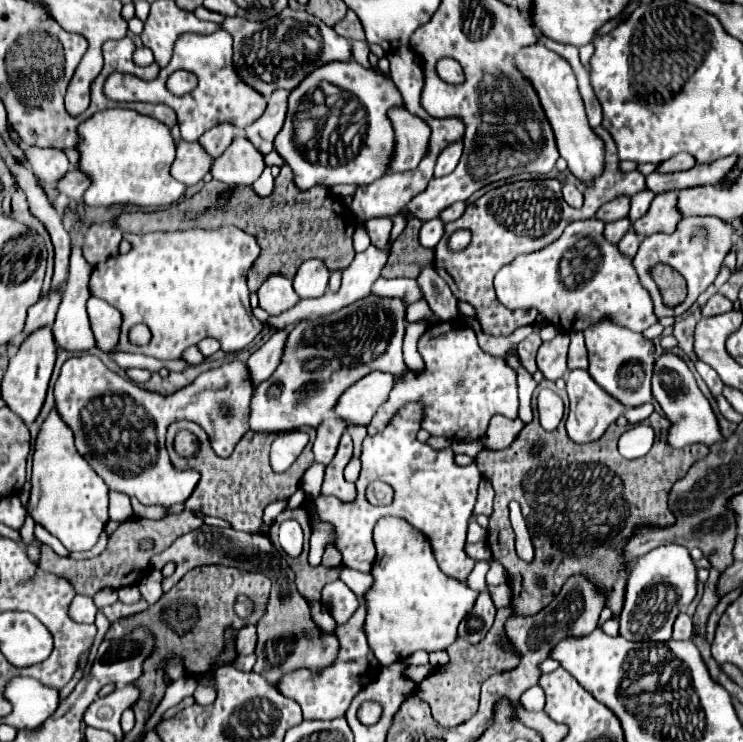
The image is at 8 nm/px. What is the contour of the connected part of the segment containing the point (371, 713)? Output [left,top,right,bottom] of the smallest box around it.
[366,701,382,725]

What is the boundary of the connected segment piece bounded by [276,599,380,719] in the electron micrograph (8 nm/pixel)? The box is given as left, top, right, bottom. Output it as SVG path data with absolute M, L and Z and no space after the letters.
M360 601L360 607L354 611L354 615L346 621L346 623L336 623L336 637L340 641L340 651L338 657L334 659L332 665L320 669L320 671L310 671L310 669L296 669L290 671L286 675L282 675L282 679L276 683L276 689L288 697L294 699L300 707L302 707L302 717L304 719L336 719L342 717L354 697L354 683L360 681L362 677L366 677L364 685L368 685L378 669L380 663L376 661L376 657L372 655L364 633L362 633L362 623L366 617L366 601Z

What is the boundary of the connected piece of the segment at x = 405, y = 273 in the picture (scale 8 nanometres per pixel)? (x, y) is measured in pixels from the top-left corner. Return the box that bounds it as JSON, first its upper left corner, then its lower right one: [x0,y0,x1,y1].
[384,219,434,279]

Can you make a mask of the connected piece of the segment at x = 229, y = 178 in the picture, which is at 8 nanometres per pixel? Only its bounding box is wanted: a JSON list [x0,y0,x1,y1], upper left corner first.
[212,137,264,185]

